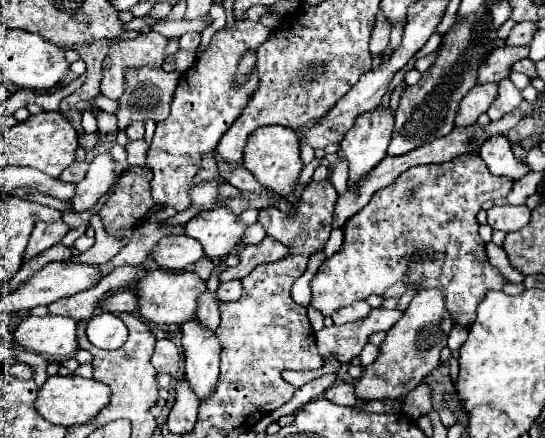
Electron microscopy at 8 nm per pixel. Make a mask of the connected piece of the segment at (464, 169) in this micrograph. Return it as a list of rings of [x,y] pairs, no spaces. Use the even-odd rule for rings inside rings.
[[[461,155],[443,165],[419,165],[399,175],[389,187],[377,191],[369,205],[353,215],[343,229],[345,239],[341,249],[325,259],[311,279],[311,307],[329,317],[341,307],[355,301],[367,299],[371,293],[385,299],[399,299],[407,287],[419,289],[439,289],[445,299],[445,309],[455,323],[469,327],[475,321],[475,309],[483,301],[487,289],[503,289],[499,269],[491,267],[485,255],[485,243],[479,237],[477,213],[481,205],[489,199],[507,197],[513,181],[507,177],[497,177],[489,173],[487,165],[479,155]]]

